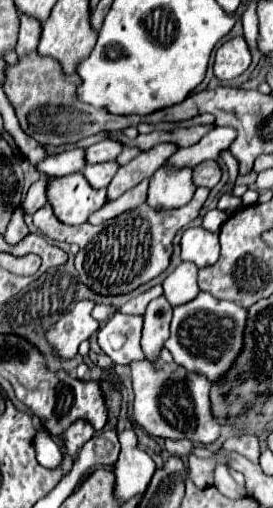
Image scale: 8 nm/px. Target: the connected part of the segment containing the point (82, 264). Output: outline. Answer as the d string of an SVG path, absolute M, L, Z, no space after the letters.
M197 188L191 202L179 210L163 212L151 208L147 202L119 214L117 218L99 224L99 226L67 226L59 222L49 204L35 212L35 226L49 236L51 240L63 240L69 244L79 244L79 254L75 256L75 270L79 272L79 280L101 296L119 296L131 294L135 288L147 284L167 270L171 254L173 254L173 238L183 228L189 226L197 216L201 206L209 196L207 188Z

